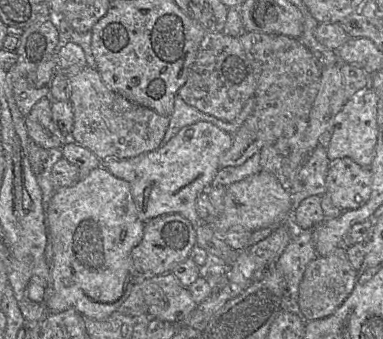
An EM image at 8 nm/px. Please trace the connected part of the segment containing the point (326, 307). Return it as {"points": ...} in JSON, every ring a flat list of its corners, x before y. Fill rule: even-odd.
{"points":[[339,246,328,256,316,257,307,266,299,287,300,315,304,320,318,320,331,315,351,294,357,277,347,256,346,247]]}

